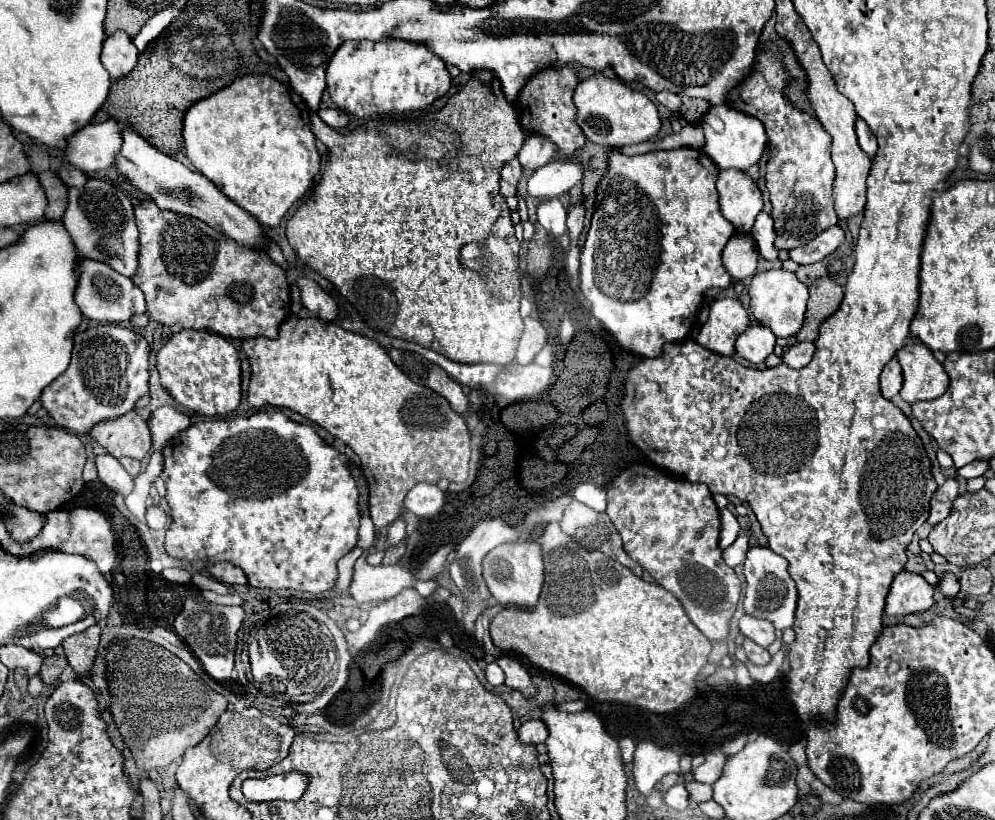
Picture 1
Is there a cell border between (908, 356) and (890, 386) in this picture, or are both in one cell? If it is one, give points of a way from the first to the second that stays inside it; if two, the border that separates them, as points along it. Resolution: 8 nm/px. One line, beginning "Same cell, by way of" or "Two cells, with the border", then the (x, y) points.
Two cells, with the border (895, 357), (899, 361), (903, 373), (903, 387), (901, 388), (900, 394)

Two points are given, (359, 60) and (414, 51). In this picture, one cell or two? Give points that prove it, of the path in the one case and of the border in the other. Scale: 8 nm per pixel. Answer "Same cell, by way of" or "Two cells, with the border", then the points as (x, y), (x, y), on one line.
Same cell, by way of (387, 63)

